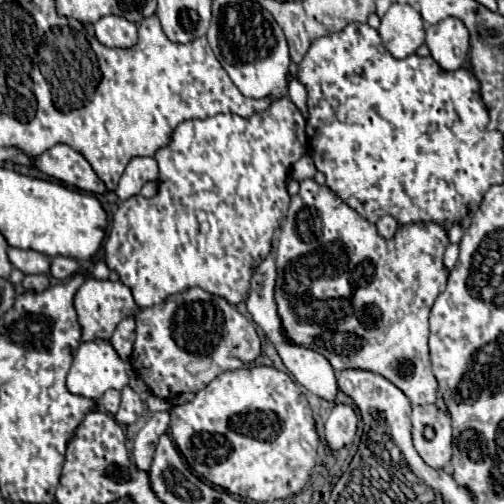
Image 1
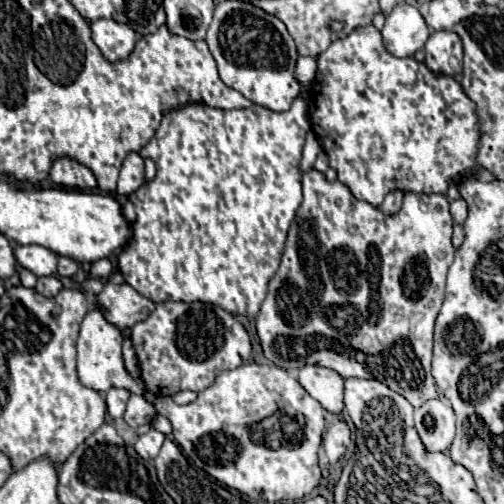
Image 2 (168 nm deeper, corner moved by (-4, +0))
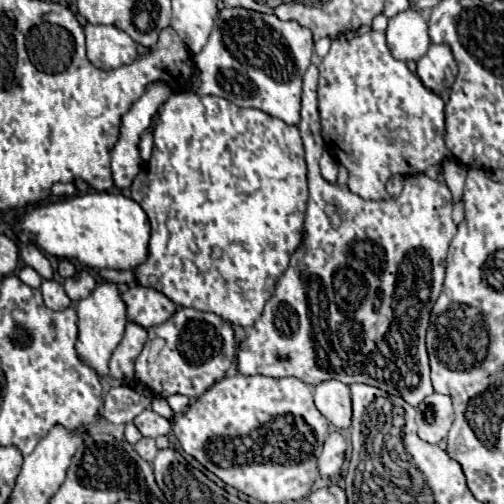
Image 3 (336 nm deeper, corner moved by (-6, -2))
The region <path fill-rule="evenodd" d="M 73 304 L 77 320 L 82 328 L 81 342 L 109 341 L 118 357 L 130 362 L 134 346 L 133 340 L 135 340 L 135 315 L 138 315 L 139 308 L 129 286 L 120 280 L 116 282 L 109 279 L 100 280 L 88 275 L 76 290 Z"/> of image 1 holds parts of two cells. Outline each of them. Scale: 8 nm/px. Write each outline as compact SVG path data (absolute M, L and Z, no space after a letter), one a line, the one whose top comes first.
M92 275L86 276L86 279L76 290L73 304L76 309L77 320L82 328L81 342L110 341L118 323L127 316L138 315L139 312L129 286L120 280L116 282L109 279L100 280Z
M127 316L123 318L116 331L112 336L112 339L109 341L116 350L116 354L120 359L125 361L131 361L131 354L133 352L133 346L135 340L135 330L136 330L136 321L135 316Z

